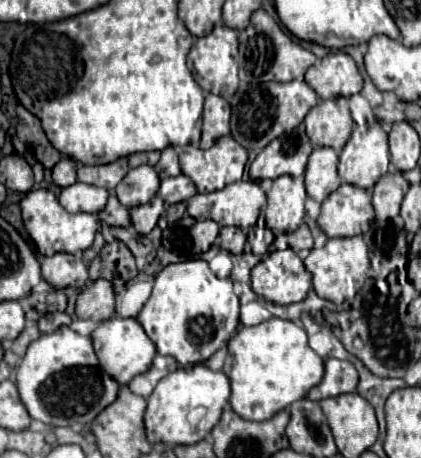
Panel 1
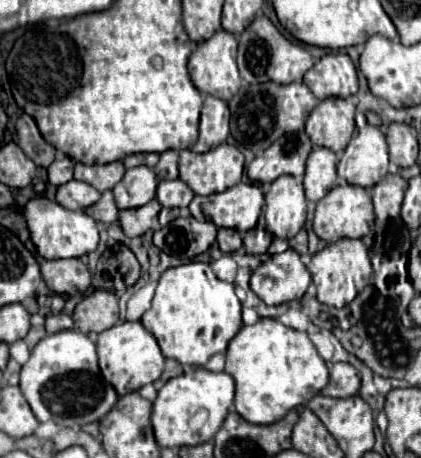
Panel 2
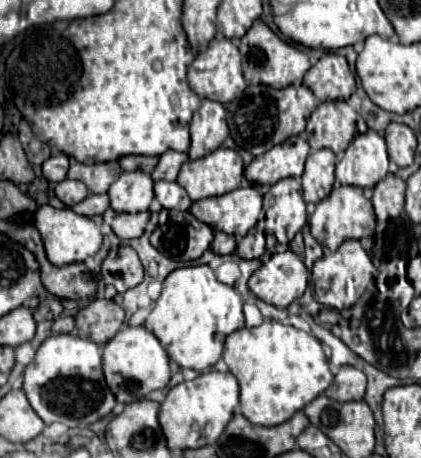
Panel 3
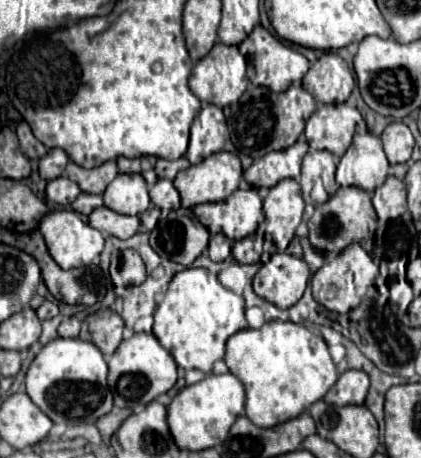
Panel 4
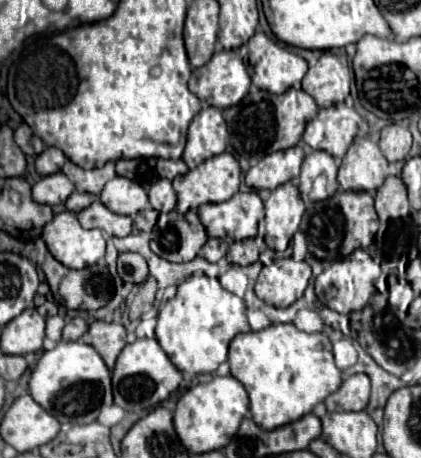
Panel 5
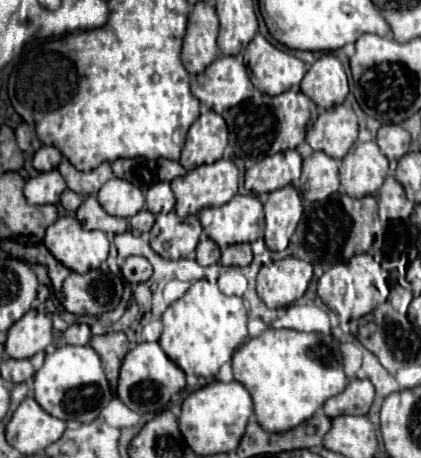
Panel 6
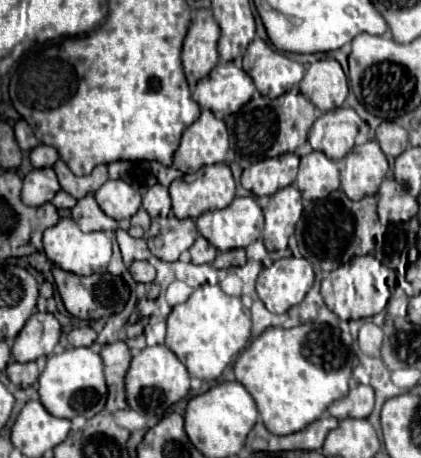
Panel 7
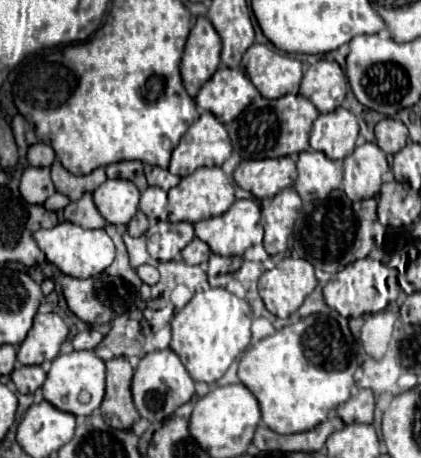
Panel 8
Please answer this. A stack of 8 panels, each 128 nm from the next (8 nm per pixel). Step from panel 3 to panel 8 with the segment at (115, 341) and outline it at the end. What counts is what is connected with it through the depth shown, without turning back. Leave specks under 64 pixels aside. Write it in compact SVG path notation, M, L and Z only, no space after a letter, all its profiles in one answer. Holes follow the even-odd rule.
M172 350L150 352L140 360L138 370L134 372L132 396L134 396L134 404L136 404L142 418L162 424L174 414L176 408L180 408L182 404L192 400L192 396L194 396L194 380L190 378L188 370L184 368L180 358Z

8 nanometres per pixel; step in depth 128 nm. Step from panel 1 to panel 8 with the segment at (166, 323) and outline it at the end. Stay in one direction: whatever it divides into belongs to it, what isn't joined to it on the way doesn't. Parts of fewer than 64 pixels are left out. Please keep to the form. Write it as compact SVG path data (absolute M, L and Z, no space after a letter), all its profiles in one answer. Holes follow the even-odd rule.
M208 288L196 292L196 296L174 314L170 348L180 356L182 364L194 378L196 392L192 399L193 409L196 400L210 394L218 386L242 384L237 374L238 359L252 345L252 312L254 310L246 296L234 296L226 288Z

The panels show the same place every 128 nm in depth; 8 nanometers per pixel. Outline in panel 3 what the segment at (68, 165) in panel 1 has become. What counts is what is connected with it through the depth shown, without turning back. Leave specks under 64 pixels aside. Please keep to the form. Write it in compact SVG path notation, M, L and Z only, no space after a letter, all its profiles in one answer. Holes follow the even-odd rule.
M58 152L54 156L50 156L44 164L42 164L42 174L46 180L50 182L60 182L66 178L68 172L68 156Z

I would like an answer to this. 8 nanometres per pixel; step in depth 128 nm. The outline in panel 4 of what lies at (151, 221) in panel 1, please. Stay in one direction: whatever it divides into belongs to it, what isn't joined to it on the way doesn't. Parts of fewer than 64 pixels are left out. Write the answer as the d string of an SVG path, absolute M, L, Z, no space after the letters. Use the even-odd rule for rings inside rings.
M100 206L96 210L90 212L88 216L88 224L100 232L108 232L116 238L130 238L138 232L140 228L140 218L138 216L124 216L124 214L118 214L106 206Z

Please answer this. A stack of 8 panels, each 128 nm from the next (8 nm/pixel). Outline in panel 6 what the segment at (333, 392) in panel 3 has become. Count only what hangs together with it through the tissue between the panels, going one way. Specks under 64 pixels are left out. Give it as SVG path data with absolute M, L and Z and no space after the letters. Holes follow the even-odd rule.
M350 380L346 390L340 392L338 396L330 398L324 404L324 412L330 418L342 416L342 414L368 414L370 404L374 400L374 386L370 380Z

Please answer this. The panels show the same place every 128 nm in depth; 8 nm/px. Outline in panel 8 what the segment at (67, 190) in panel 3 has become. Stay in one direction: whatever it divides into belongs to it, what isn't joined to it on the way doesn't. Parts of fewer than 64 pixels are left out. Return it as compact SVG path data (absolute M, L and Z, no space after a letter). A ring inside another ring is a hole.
M28 166L20 180L20 194L28 204L44 204L48 196L52 196L54 184L50 180L50 168L34 168Z

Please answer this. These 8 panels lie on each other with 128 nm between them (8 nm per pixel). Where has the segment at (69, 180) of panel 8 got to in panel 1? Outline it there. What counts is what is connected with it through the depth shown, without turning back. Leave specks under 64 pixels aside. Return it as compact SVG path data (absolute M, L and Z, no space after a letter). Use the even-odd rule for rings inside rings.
M120 158L112 164L104 164L104 166L78 166L78 180L84 184L94 184L106 190L114 190L116 184L126 176L126 172L130 170L128 160Z

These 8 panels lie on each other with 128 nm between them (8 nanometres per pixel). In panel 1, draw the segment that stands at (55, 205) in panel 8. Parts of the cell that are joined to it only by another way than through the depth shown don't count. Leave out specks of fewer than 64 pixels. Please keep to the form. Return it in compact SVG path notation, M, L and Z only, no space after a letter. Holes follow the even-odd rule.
M114 194L108 198L108 204L104 206L104 210L98 212L98 218L110 226L122 226L122 228L130 226L130 210L124 208Z

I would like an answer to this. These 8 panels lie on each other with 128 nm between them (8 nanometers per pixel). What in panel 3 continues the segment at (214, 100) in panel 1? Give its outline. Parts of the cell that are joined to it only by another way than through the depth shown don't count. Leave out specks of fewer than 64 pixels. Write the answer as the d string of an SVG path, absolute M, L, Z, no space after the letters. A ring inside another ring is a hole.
M202 100L202 106L194 114L194 120L190 124L190 136L192 136L192 146L188 150L190 160L198 160L204 158L208 152L214 152L228 136L224 106L214 100Z

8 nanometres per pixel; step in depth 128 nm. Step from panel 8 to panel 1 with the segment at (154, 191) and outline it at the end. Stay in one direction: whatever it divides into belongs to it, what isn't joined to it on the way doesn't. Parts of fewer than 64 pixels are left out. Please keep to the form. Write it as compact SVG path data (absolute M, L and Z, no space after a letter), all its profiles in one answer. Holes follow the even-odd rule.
M184 174L174 176L174 178L168 178L168 180L162 180L160 190L158 190L160 198L162 198L166 204L184 202L184 200L192 198L196 192L198 192L198 190L196 190L194 182L192 182L188 176L184 176Z

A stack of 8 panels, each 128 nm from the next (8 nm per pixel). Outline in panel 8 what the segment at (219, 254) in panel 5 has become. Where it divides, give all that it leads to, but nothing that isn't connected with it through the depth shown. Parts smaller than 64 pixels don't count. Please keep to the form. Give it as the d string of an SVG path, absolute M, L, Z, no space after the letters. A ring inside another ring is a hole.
M194 238L184 250L182 250L182 258L186 264L204 264L210 258L212 250L208 248L206 242L202 242L200 238Z

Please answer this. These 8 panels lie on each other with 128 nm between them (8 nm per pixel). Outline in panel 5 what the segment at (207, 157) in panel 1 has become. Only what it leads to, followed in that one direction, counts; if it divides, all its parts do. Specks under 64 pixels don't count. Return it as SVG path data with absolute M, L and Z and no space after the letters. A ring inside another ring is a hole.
M220 154L214 158L204 160L204 164L196 166L194 170L190 170L184 176L176 176L176 180L172 180L172 188L178 196L176 202L176 210L180 214L186 214L188 210L196 210L200 204L206 202L226 202L228 198L232 198L238 192L242 180L242 171L238 162L234 160L232 154Z

